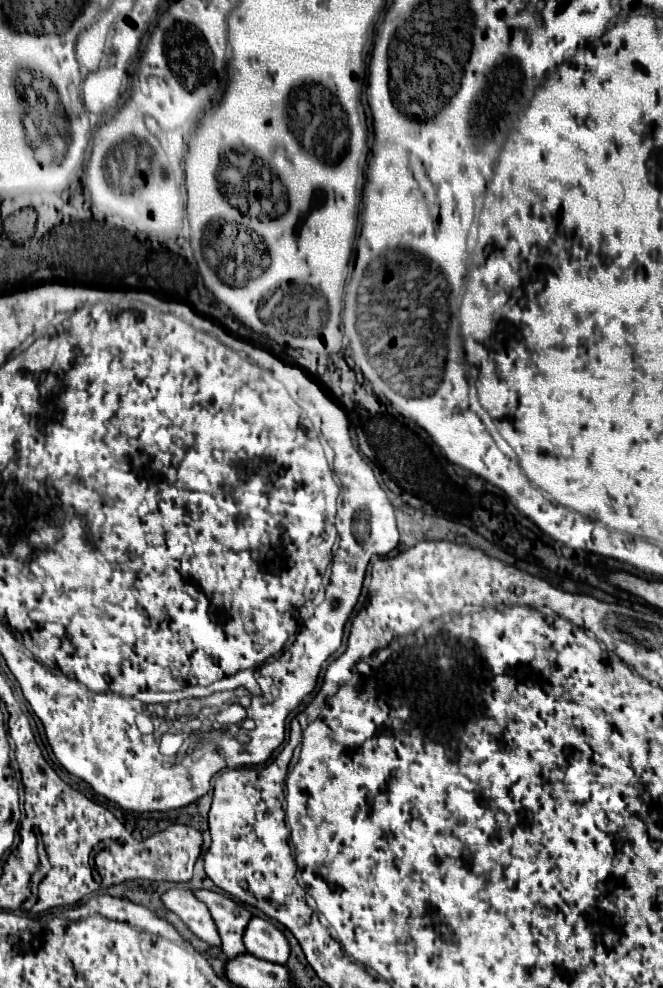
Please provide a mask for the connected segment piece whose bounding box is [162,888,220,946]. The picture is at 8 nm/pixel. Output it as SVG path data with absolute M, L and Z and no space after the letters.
M172 888L162 894L162 902L168 910L178 914L184 924L204 942L212 946L220 946L220 936L216 930L216 924L202 900L198 900L190 890L178 890Z

